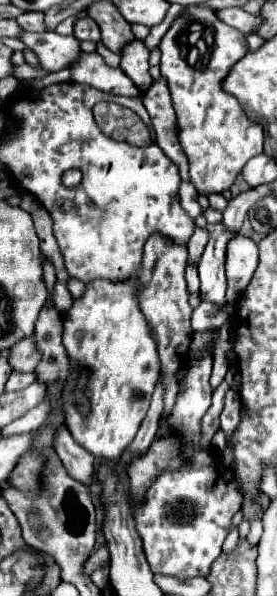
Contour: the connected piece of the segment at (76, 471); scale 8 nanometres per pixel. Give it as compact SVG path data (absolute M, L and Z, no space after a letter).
M61 426L57 432L55 432L55 440L53 440L53 446L55 446L55 452L57 456L61 458L65 470L77 478L79 482L85 482L89 484L91 482L91 474L93 474L93 456L83 450L71 436L71 432Z

